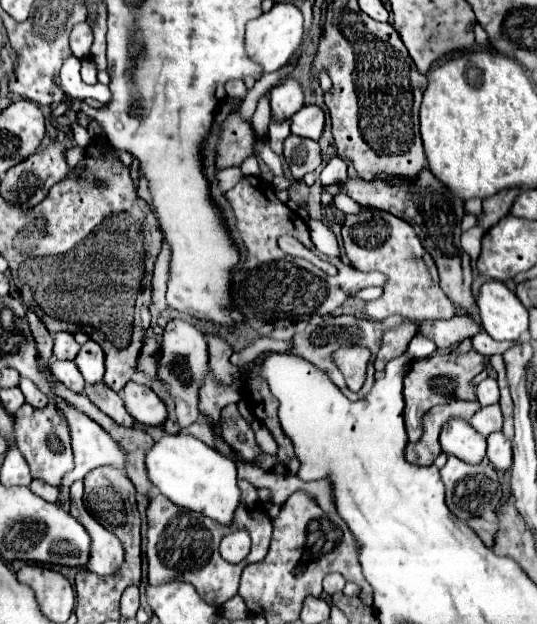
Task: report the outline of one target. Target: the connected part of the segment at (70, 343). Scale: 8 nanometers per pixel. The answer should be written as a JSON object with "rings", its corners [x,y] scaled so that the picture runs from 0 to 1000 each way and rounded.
{"rings":[[[108,532],[101,535],[101,571],[108,577],[138,577],[145,561],[149,561],[149,551],[138,545],[138,538],[130,532]]]}

